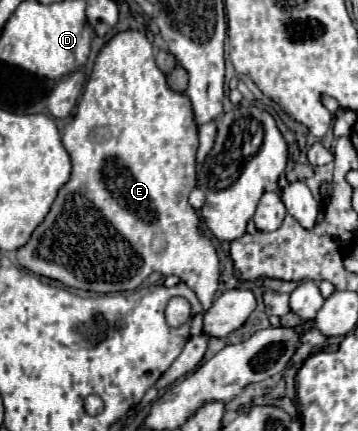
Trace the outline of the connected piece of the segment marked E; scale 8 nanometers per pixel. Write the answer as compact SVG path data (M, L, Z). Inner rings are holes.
M123 31L117 33L117 38L121 41L121 46L125 49L127 61L105 68L103 70L91 73L87 87L81 95L81 101L77 105L77 111L71 119L71 123L67 123L67 127L63 129L63 145L71 157L73 163L73 173L71 179L61 187L47 219L33 231L31 239L27 245L23 245L17 251L17 261L21 267L33 271L35 275L47 277L47 279L55 279L59 283L63 283L65 287L75 287L75 289L85 289L85 291L95 291L95 293L113 293L113 291L133 291L137 289L153 271L161 273L163 277L167 275L177 275L181 281L185 281L197 295L197 299L203 305L203 313L211 307L215 291L217 291L217 283L219 283L219 257L217 251L211 243L211 239L203 237L199 233L199 215L197 211L189 205L187 197L193 191L197 177L195 177L195 153L197 153L197 123L193 119L193 109L189 103L189 97L185 93L177 93L173 89L169 89L167 79L163 75L163 71L155 65L155 57L153 57L153 47L147 39L145 33L141 31Z

